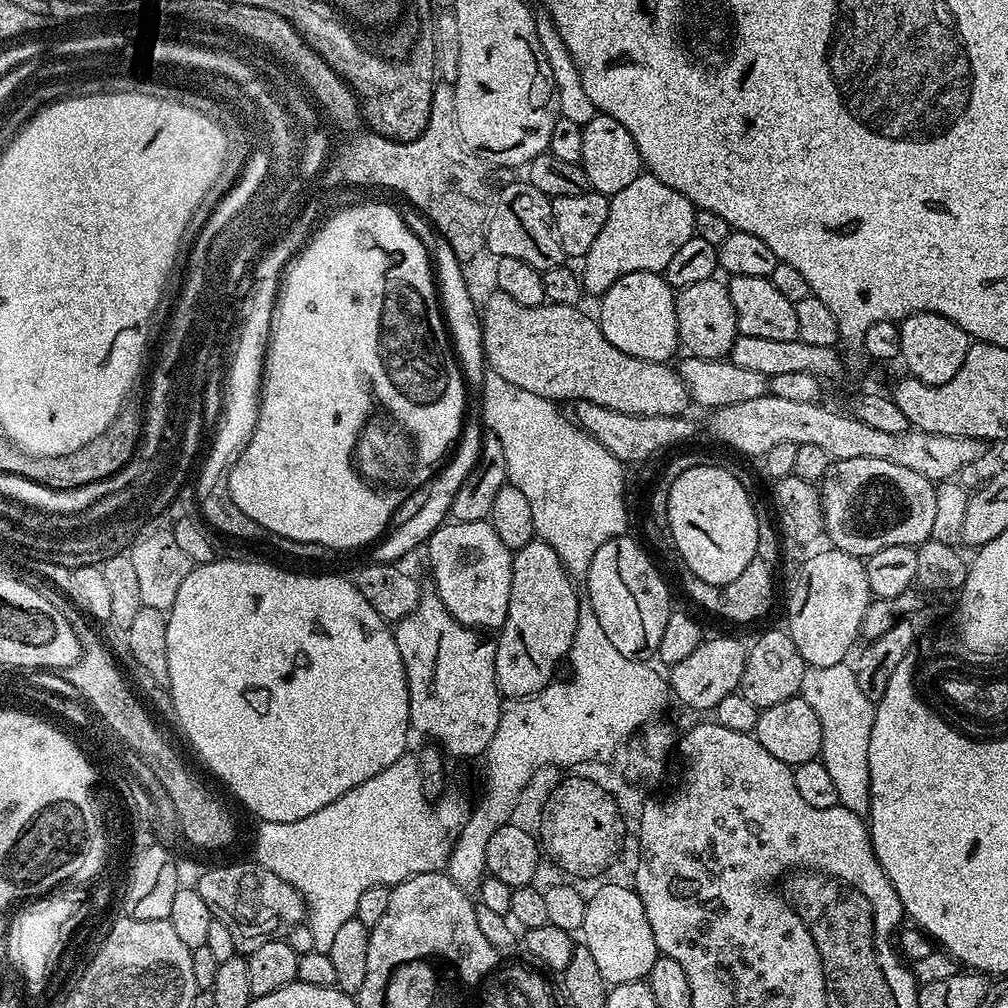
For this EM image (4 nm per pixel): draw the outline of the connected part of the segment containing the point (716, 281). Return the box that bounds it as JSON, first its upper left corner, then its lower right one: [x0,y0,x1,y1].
[676,278,737,360]

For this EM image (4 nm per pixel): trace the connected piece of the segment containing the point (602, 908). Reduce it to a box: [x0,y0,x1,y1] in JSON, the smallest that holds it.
[582,884,658,986]

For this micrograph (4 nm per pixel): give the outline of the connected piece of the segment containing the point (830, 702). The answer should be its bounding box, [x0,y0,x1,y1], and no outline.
[799,662,876,814]

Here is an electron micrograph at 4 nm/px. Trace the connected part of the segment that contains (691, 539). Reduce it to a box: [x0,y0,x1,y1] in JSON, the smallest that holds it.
[668,462,758,584]

